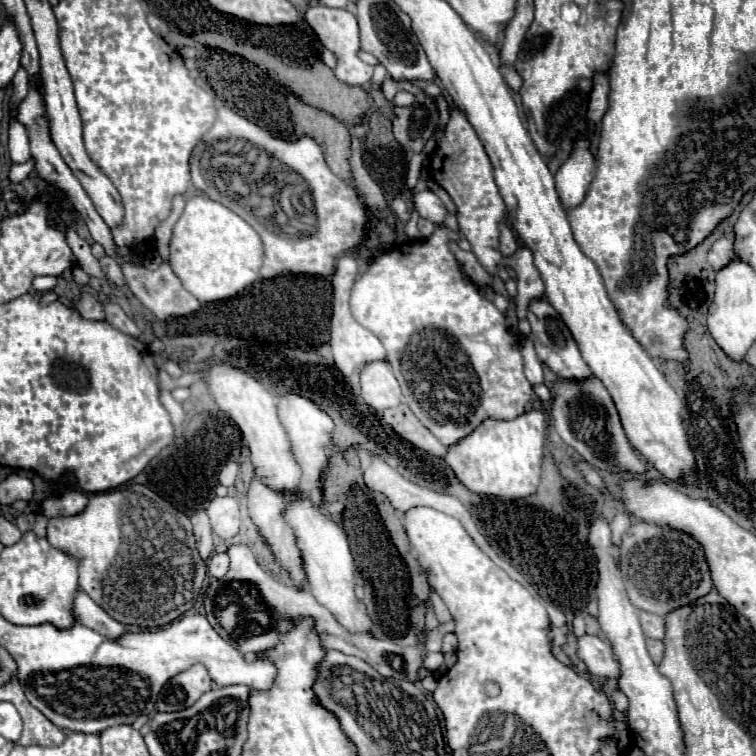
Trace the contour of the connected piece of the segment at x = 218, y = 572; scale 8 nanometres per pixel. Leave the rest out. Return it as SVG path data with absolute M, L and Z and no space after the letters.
M215 554L211 560L209 560L209 566L207 566L207 572L215 578L223 578L229 570L229 556L227 554Z

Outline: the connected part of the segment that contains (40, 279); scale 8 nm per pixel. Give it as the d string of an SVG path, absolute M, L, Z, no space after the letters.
M35 276L35 280L33 280L35 292L47 292L47 290L53 290L55 284L57 284L57 278L55 278L55 276Z

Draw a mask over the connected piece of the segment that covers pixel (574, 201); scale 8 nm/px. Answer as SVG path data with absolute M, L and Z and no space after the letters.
M581 138L575 144L569 160L555 174L555 184L563 208L579 206L583 202L585 192L593 180L593 172L595 172L595 160L587 148L587 140Z

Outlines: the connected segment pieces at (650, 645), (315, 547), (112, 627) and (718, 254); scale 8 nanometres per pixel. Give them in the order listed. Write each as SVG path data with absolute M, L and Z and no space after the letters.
M653 638L647 640L647 652L655 664L659 664L663 660L663 650L665 650L665 646L661 640L653 640Z
M309 500L291 502L285 510L285 520L293 526L297 534L297 546L303 552L305 574L309 582L311 594L323 604L349 632L371 632L373 620L367 614L367 606L363 600L355 596L355 560L349 550L349 542L345 532L323 512L319 512Z
M83 590L77 592L75 600L73 600L73 618L83 624L89 626L93 630L97 630L99 634L107 636L107 638L119 638L121 634L127 632L127 628L113 620L101 606L97 606Z
M721 236L719 240L715 240L707 252L707 260L713 264L715 270L723 268L725 264L729 264L729 260L733 258L733 244L729 238Z

